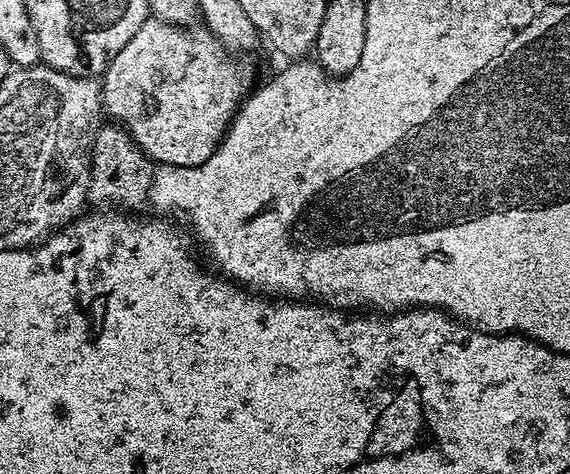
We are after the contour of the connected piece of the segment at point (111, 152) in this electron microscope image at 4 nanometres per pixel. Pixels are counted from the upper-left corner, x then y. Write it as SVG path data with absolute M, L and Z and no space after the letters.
M116 123L99 126L91 149L89 204L94 207L145 206L150 195L155 168L150 157L122 126Z

